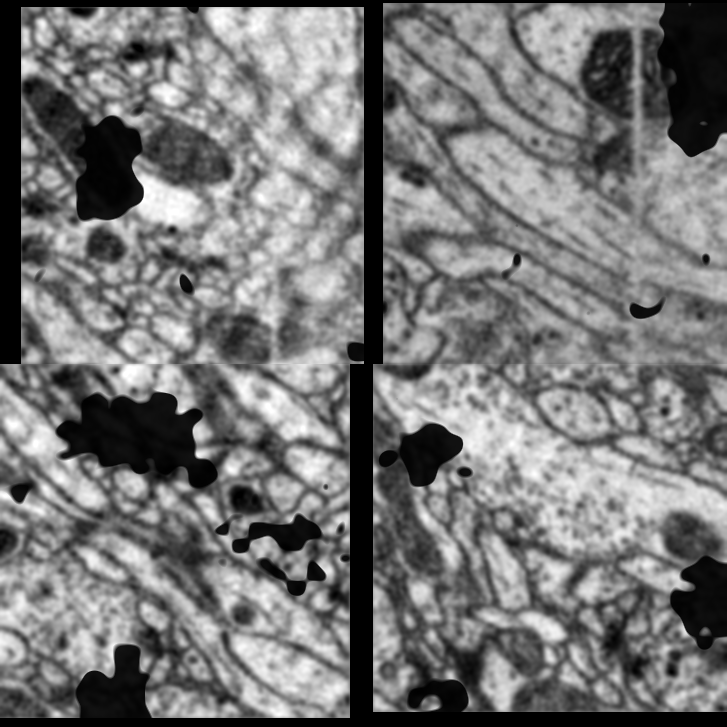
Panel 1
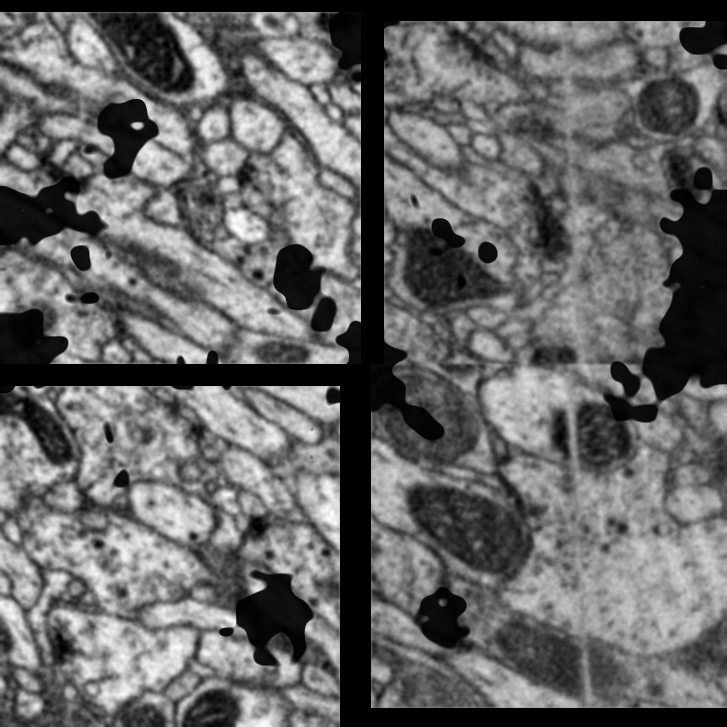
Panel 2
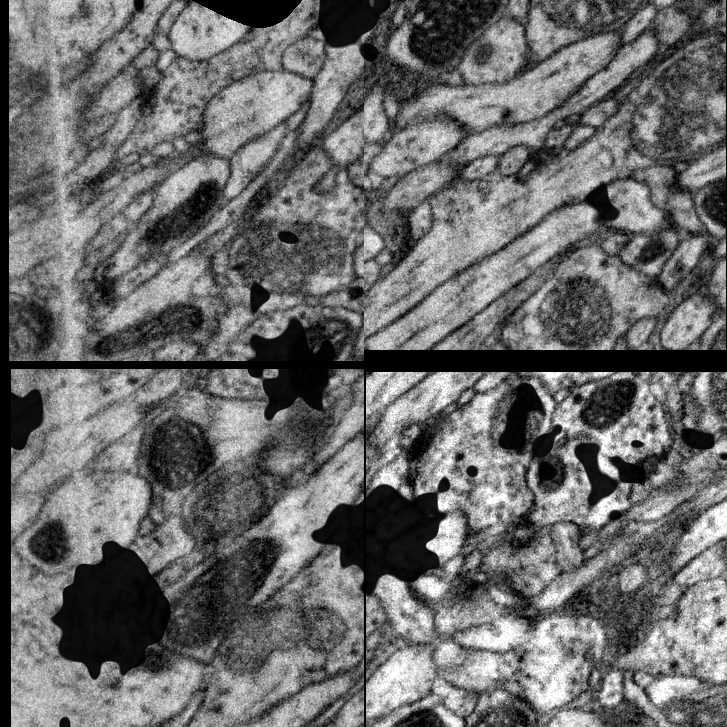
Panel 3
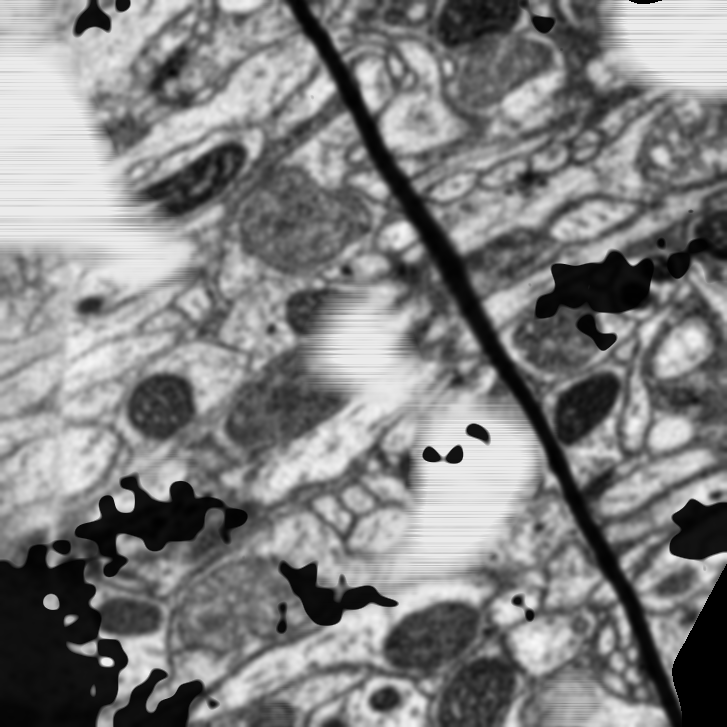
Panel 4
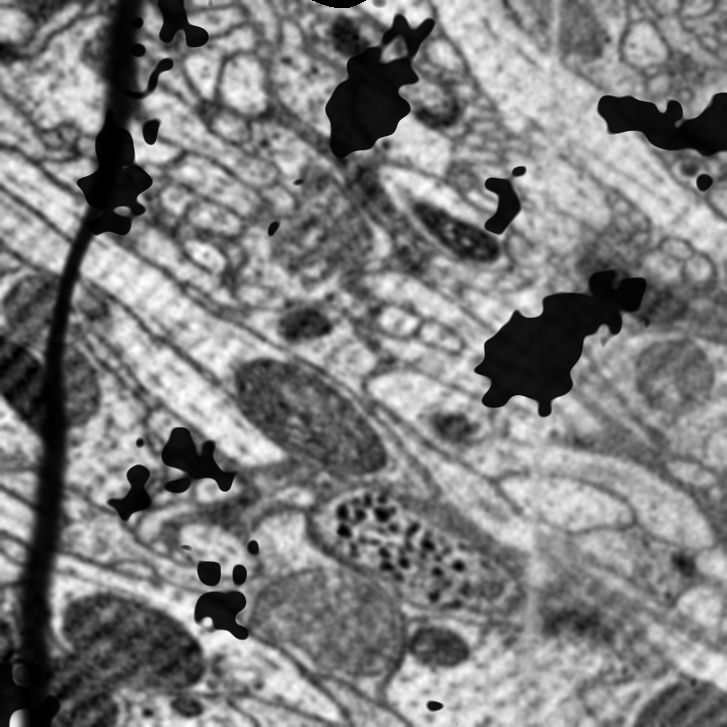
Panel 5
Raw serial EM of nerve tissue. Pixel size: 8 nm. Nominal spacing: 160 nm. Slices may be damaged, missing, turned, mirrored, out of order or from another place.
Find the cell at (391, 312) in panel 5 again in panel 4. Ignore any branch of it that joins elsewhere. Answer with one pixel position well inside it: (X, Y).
(196, 303)

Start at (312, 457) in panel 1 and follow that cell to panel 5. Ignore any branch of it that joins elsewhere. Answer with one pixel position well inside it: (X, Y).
(243, 81)

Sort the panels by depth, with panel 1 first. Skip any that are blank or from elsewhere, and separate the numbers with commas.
1, 2, 3, 4, 5

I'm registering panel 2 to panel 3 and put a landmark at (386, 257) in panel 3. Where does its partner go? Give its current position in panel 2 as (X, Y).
(217, 240)

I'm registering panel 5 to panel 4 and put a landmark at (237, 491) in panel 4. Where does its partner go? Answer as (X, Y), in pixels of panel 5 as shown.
(354, 512)

